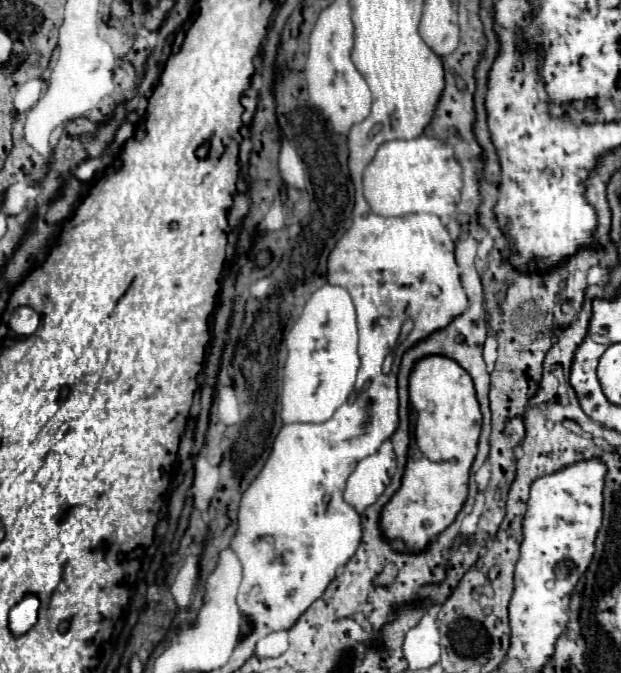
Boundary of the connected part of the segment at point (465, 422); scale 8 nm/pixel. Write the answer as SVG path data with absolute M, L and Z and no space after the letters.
M424 357L424 361L416 361L408 393L414 441L408 451L402 485L386 503L380 527L386 539L392 541L400 537L406 543L406 551L420 551L454 521L466 501L468 475L478 449L482 413L472 377L450 357Z

